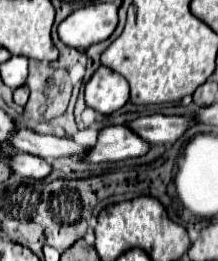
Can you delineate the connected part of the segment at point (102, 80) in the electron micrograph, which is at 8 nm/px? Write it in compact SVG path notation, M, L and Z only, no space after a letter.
M100 66L86 84L86 104L100 114L112 114L120 110L130 96L128 82L110 68Z

